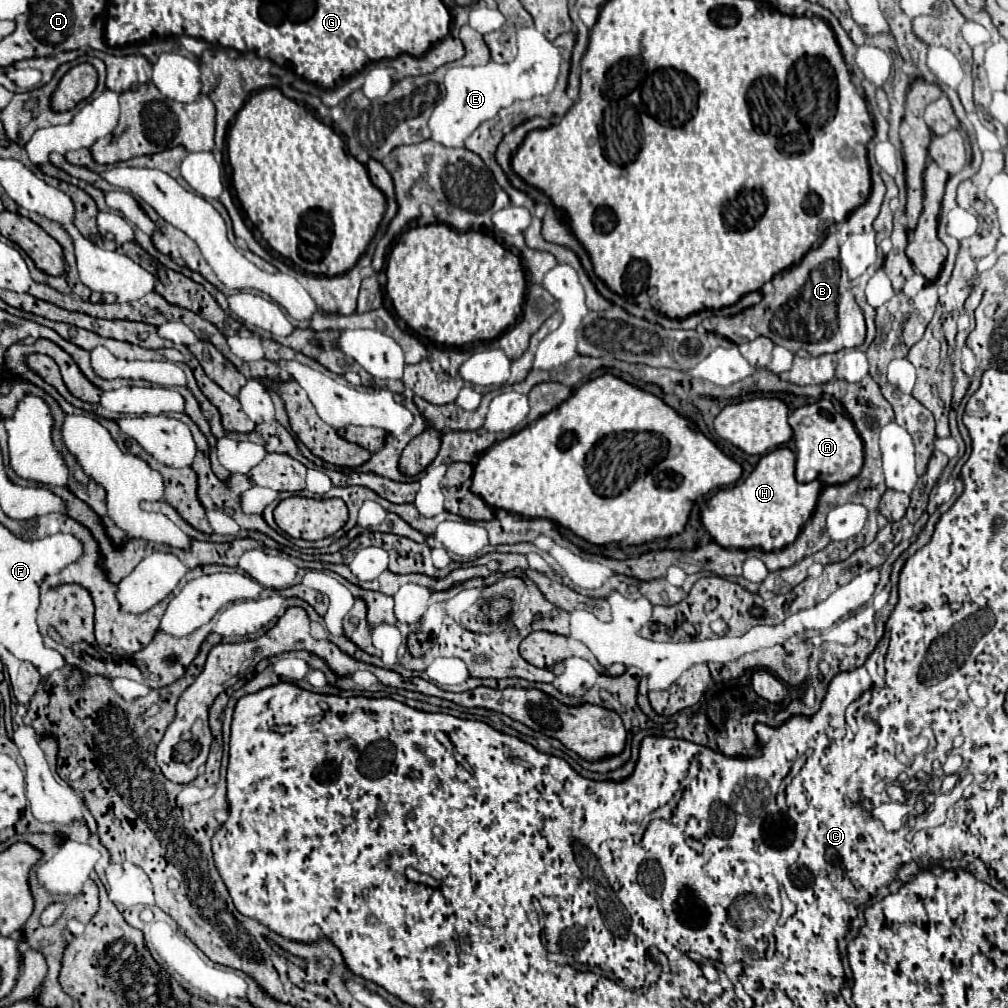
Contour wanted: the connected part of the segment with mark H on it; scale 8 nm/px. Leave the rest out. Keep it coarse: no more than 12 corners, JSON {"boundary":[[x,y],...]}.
{"boundary":[[776,448],[744,482],[710,498],[700,520],[718,546],[782,550],[822,484],[794,478]]}

